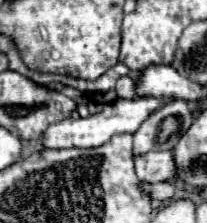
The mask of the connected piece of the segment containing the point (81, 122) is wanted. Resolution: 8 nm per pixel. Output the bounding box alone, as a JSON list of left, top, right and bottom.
[42,98,166,150]

